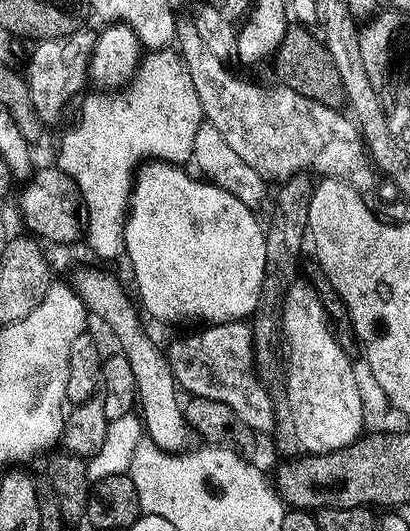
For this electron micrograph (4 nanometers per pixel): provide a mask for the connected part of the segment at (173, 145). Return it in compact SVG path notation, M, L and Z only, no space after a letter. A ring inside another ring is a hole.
M152 49L140 59L135 74L119 89L104 89L101 95L92 95L80 107L80 120L73 131L64 135L60 143L60 156L55 166L73 179L80 190L83 210L86 212L86 239L92 251L100 259L116 259L120 255L114 274L121 284L130 287L137 279L134 265L122 252L125 250L125 224L129 218L130 200L134 176L145 161L159 161L184 165L192 158L194 137L205 122L204 110L198 101L194 81L190 81L190 69L176 49Z

